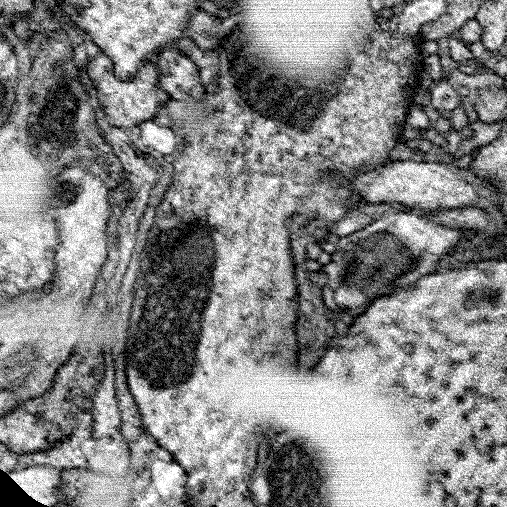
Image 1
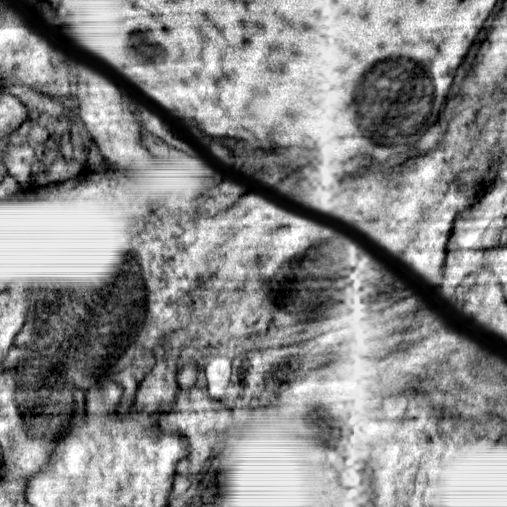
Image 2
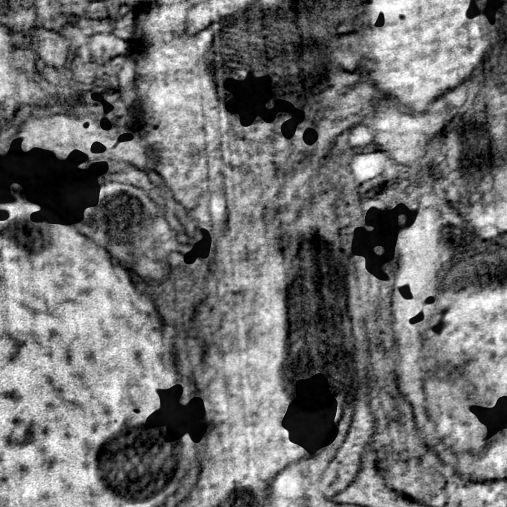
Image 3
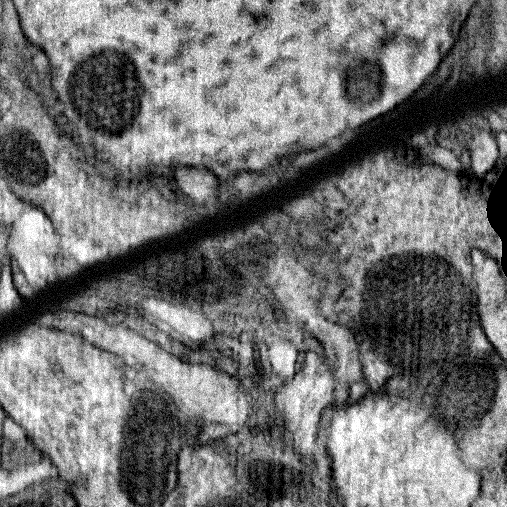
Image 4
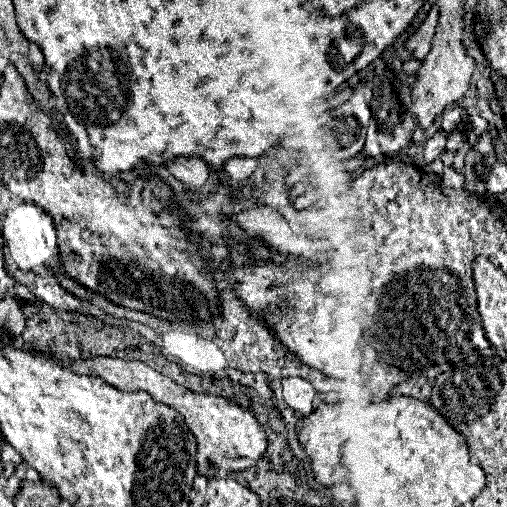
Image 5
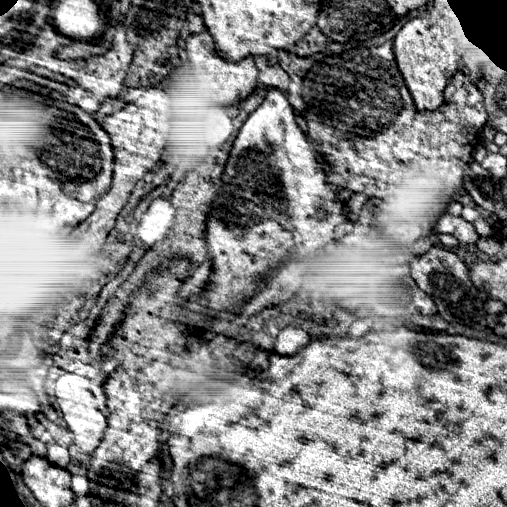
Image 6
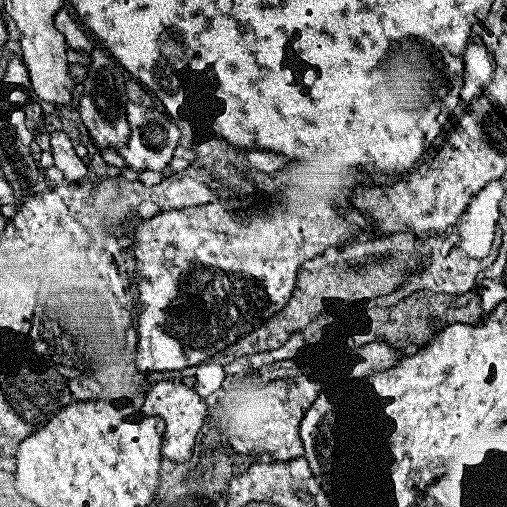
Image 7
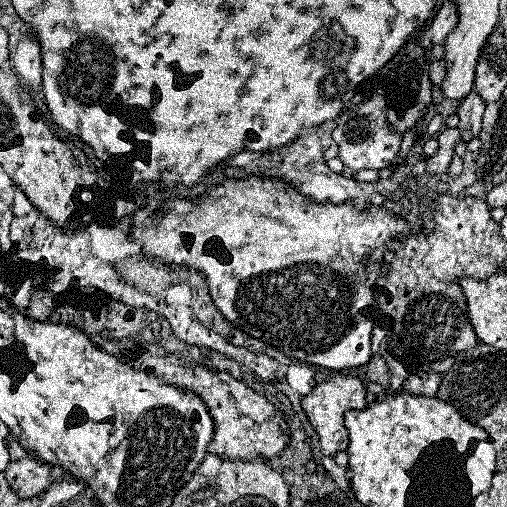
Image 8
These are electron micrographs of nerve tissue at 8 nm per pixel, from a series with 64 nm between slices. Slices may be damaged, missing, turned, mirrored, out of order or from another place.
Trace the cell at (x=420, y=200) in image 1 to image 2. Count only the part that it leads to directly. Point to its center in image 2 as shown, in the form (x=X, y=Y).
(x=103, y=111)

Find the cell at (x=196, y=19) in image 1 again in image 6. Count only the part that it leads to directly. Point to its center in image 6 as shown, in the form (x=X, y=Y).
(x=314, y=43)

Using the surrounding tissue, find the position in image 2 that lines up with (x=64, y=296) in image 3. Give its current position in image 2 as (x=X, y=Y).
(x=217, y=65)

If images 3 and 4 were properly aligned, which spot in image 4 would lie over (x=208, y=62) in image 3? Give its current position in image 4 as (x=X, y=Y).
(x=440, y=258)

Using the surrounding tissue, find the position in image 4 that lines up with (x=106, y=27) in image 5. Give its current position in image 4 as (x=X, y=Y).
(x=110, y=32)

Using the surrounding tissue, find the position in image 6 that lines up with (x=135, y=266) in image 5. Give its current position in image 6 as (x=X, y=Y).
(x=151, y=321)

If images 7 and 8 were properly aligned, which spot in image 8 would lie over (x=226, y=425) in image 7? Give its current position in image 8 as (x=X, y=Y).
(x=280, y=425)

